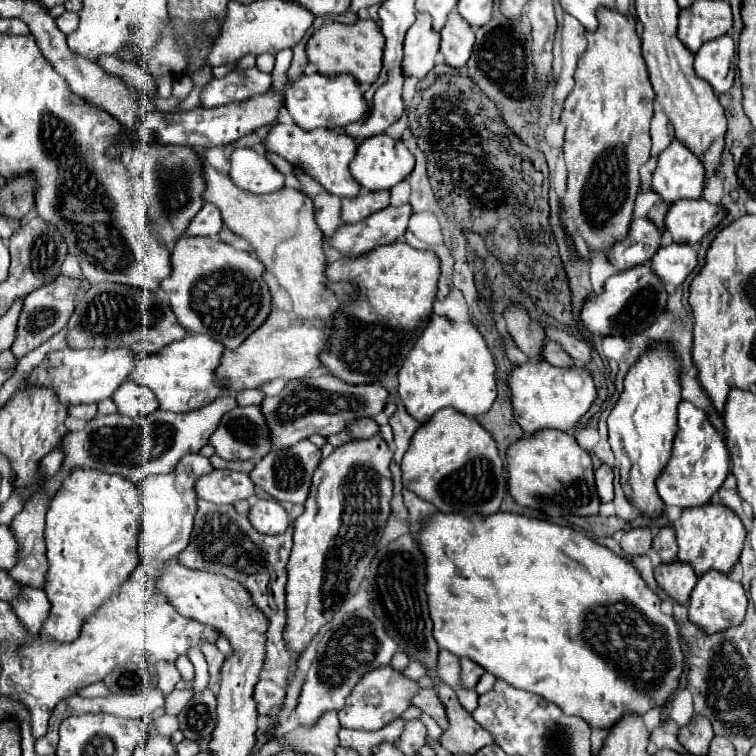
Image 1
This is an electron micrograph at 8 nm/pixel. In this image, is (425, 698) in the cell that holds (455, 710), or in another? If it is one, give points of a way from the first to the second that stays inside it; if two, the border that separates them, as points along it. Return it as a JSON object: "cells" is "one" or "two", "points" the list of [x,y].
{"cells":"two","points":[[433,689],[436,691],[436,694],[439,694],[440,702],[444,703],[444,708],[447,710],[448,729],[444,730]]}

